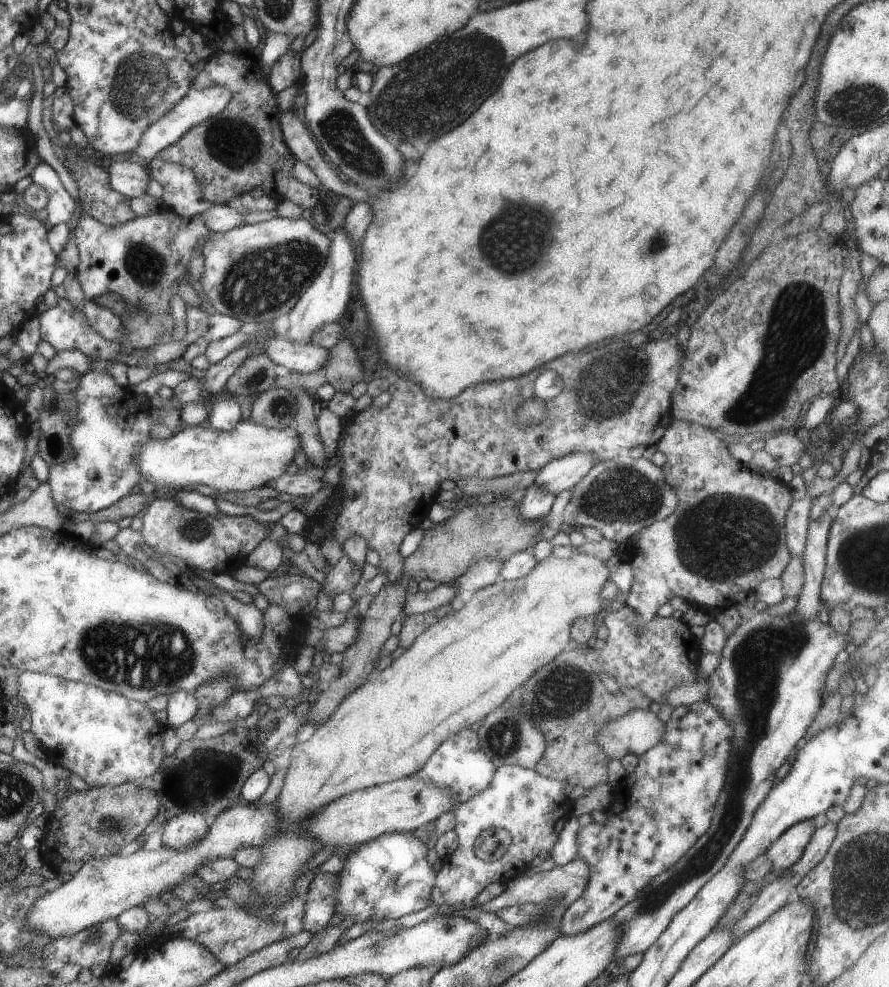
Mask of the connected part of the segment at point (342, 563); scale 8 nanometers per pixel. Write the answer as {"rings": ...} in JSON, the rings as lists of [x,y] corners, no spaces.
{"rings":[[[341,556],[337,562],[331,564],[331,569],[325,576],[325,581],[321,590],[329,594],[333,600],[334,594],[339,592],[349,592],[356,585],[360,578],[359,568],[348,556]]]}

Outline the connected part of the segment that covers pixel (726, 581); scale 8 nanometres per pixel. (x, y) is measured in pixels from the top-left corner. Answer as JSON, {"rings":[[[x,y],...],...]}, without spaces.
{"rings":[[[672,420],[669,426],[665,429],[663,436],[656,442],[656,450],[664,453],[666,461],[662,465],[664,474],[664,481],[676,490],[678,501],[675,510],[663,520],[652,522],[649,526],[640,528],[634,532],[633,536],[636,537],[635,551],[632,555],[623,557],[621,551],[628,548],[629,545],[625,544],[620,547],[620,552],[615,558],[613,563],[618,560],[626,559],[632,572],[632,580],[625,604],[632,608],[638,616],[637,626],[642,629],[645,623],[648,623],[655,611],[665,602],[671,598],[683,598],[689,605],[695,605],[699,608],[707,609],[708,611],[716,612],[718,609],[728,608],[732,605],[732,593],[735,591],[751,592],[763,579],[774,579],[781,576],[783,569],[787,566],[790,559],[789,551],[786,547],[786,534],[785,534],[785,521],[786,510],[789,508],[791,501],[790,487],[778,479],[770,479],[767,475],[761,476],[760,473],[753,474],[749,466],[744,466],[742,463],[737,462],[728,451],[728,444],[711,432],[711,429],[703,428],[697,423],[692,423],[684,420]]]}

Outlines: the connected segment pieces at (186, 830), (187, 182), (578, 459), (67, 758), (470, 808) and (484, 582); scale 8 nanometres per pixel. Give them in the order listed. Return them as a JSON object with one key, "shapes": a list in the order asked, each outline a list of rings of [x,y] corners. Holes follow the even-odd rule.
{"shapes":[[[[182,811],[169,816],[161,832],[161,844],[172,849],[180,849],[202,838],[208,826],[200,812]]],[[[153,157],[147,165],[147,174],[162,188],[160,200],[165,204],[164,209],[189,219],[190,216],[203,214],[213,206],[204,199],[193,171],[189,167],[163,162],[157,157]]],[[[569,453],[544,464],[535,475],[531,485],[553,493],[571,489],[598,460],[593,453]]],[[[22,671],[17,680],[17,696],[23,698],[21,703],[26,708],[27,718],[30,720],[30,731],[33,732],[34,737],[39,740],[43,750],[47,753],[49,761],[55,765],[67,768],[73,774],[77,774],[87,787],[100,787],[103,785],[120,785],[121,783],[127,783],[128,781],[134,781],[135,779],[143,779],[151,776],[156,768],[161,764],[163,760],[163,752],[161,751],[162,737],[160,736],[164,730],[164,726],[155,721],[153,713],[145,705],[117,693],[103,690],[102,688],[83,684],[82,682],[70,681],[61,677],[56,677],[47,673],[36,673],[31,671]]],[[[517,765],[496,767],[489,786],[454,809],[458,845],[452,854],[441,859],[441,867],[436,872],[433,888],[430,892],[432,903],[464,904],[475,906],[473,898],[487,884],[506,882],[519,877],[529,867],[530,860],[538,852],[551,851],[560,830],[569,820],[572,800],[567,797],[569,786],[558,780],[551,780],[537,774],[533,769],[524,769]],[[488,826],[501,826],[513,834],[511,844],[499,860],[483,862],[473,852],[474,840]]],[[[496,558],[489,560],[477,559],[461,576],[453,580],[450,585],[459,592],[475,592],[480,588],[492,585],[499,580],[497,566],[503,564],[503,561],[498,561]]]]}

